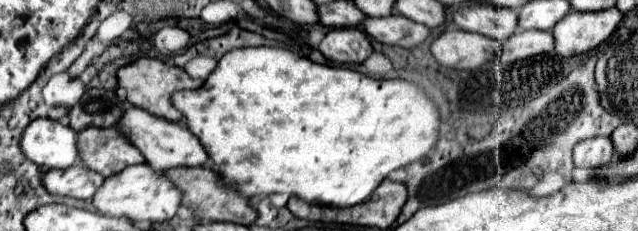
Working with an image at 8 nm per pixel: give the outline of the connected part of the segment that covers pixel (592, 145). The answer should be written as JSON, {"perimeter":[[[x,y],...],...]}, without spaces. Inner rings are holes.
{"perimeter":[[[592,137],[592,139],[580,141],[574,147],[574,165],[594,169],[604,163],[610,163],[612,155],[614,155],[614,147],[608,137]]]}

